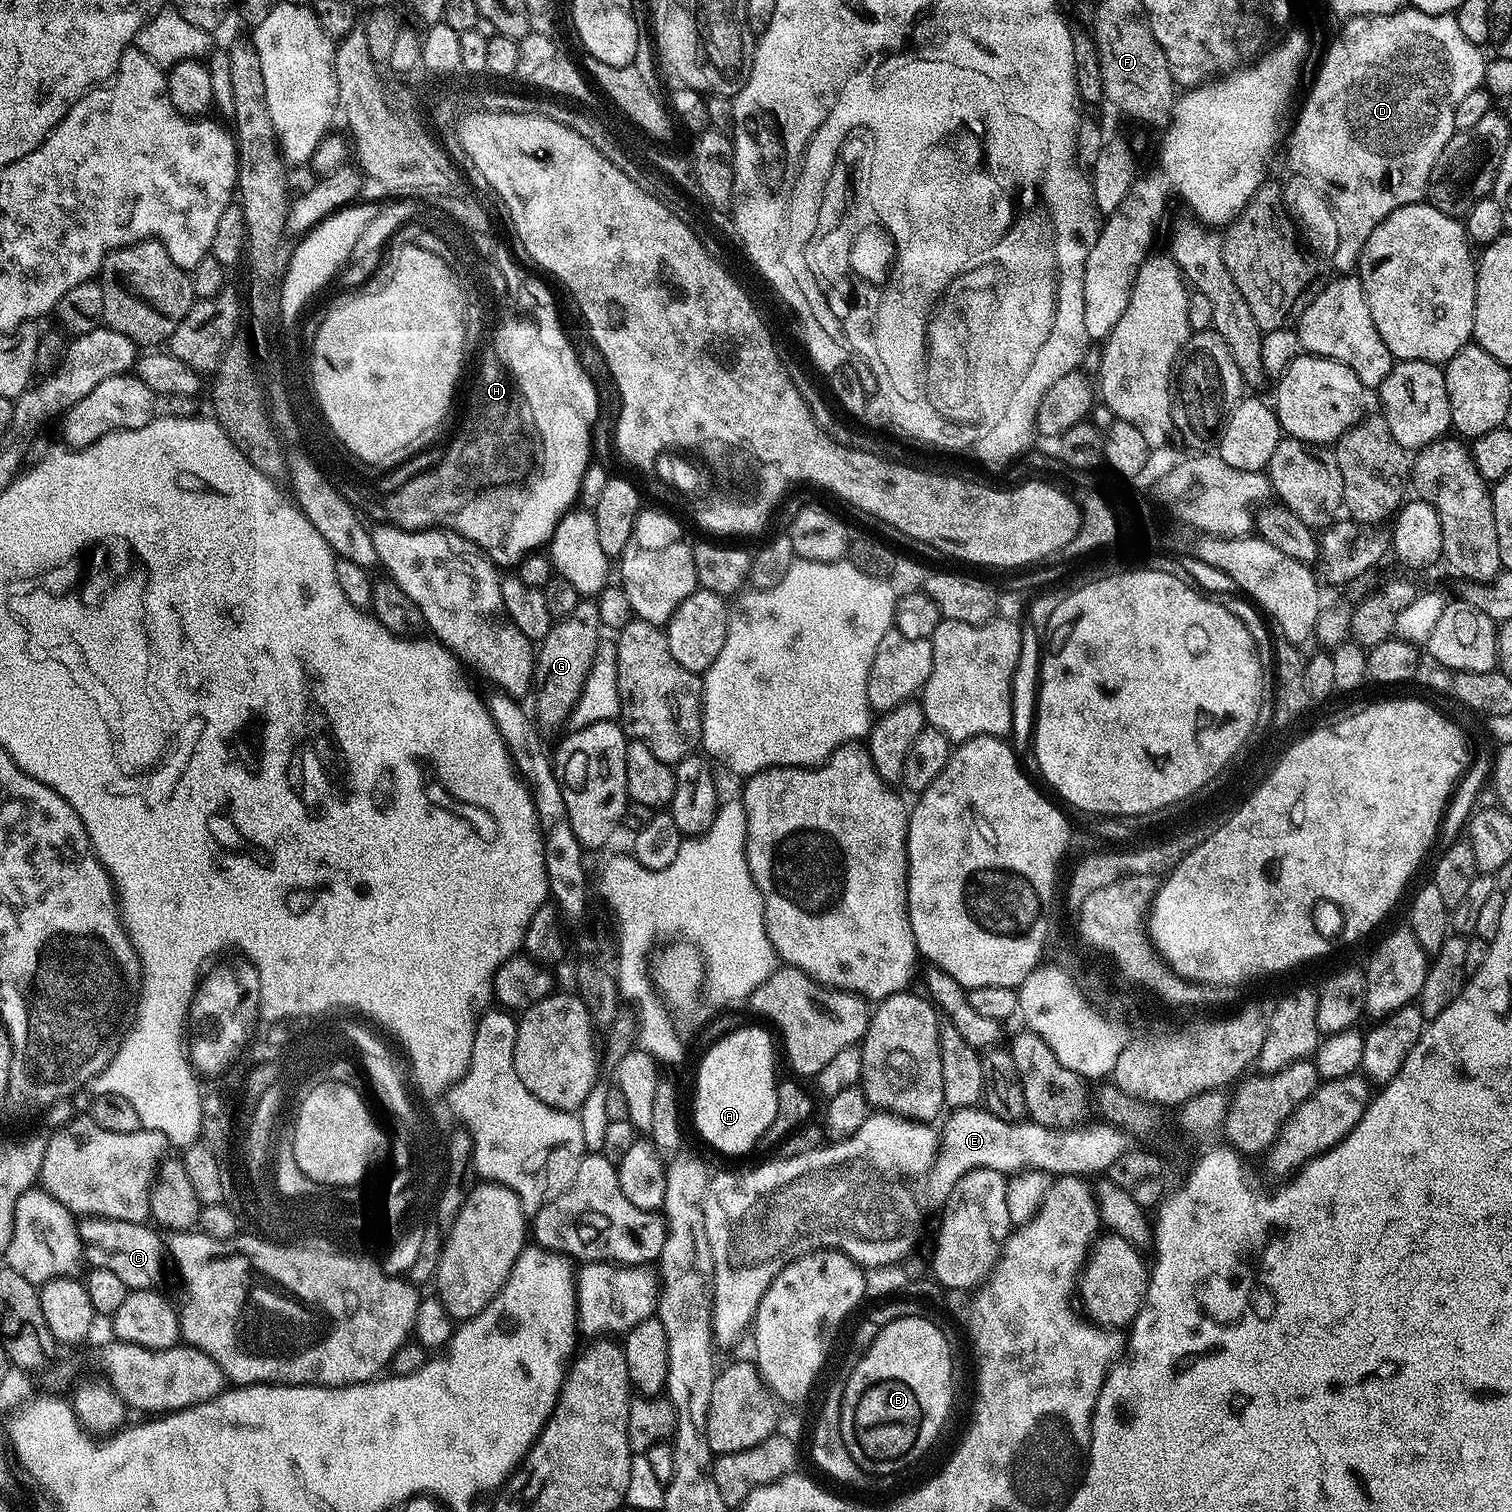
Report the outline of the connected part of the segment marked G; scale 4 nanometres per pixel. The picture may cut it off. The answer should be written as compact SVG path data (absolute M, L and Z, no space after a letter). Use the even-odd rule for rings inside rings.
M581 599L578 606L574 606L574 614L570 614L564 620L556 620L552 625L550 634L546 634L544 640L539 641L535 649L536 670L534 673L534 697L536 696L536 712L534 720L541 729L556 728L563 725L571 716L582 690L586 686L586 678L592 669L594 654L598 650L602 639L602 625L598 618L598 606L595 599Z

